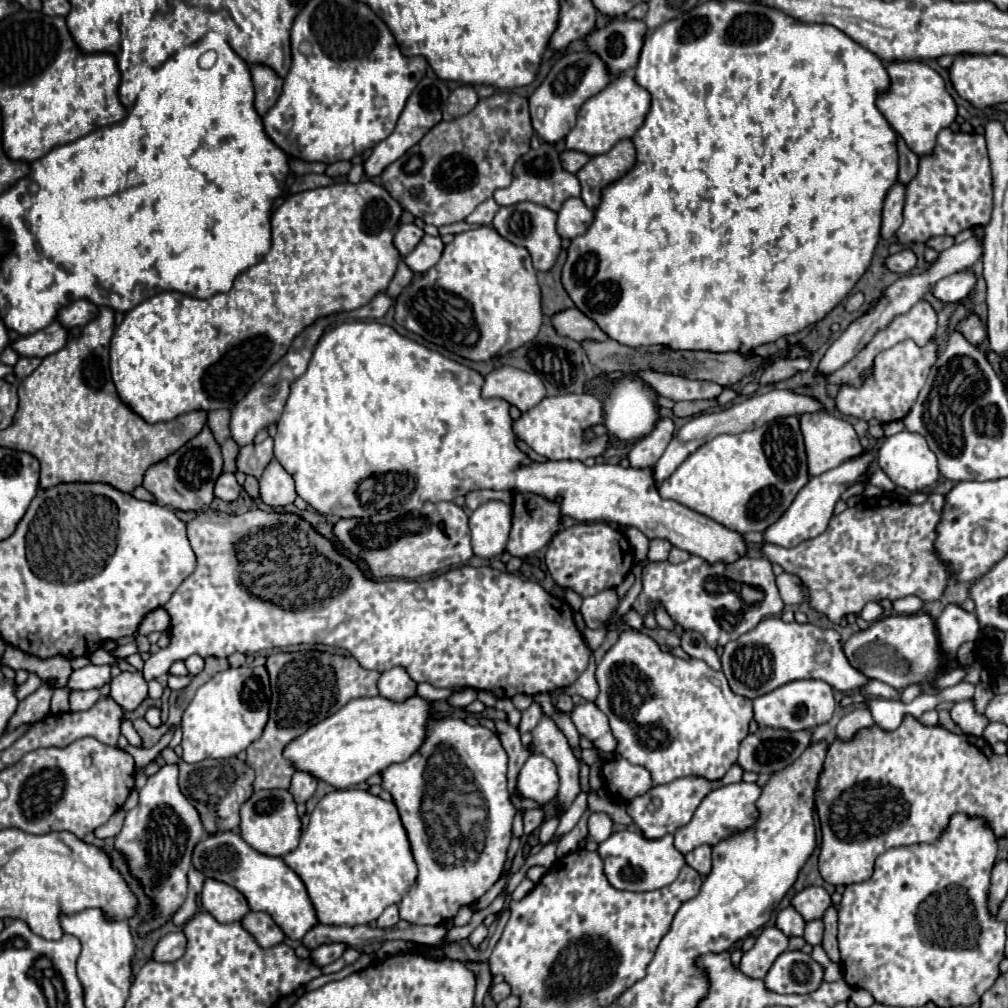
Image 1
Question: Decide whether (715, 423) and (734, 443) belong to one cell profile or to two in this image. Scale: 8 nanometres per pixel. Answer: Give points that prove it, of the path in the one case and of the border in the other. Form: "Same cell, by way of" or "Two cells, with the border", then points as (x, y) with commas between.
Two cells, with the border (680, 465), (690, 454), (693, 454), (700, 448), (702, 444), (709, 442), (720, 434), (741, 434), (742, 432), (761, 428), (772, 420), (783, 418)

